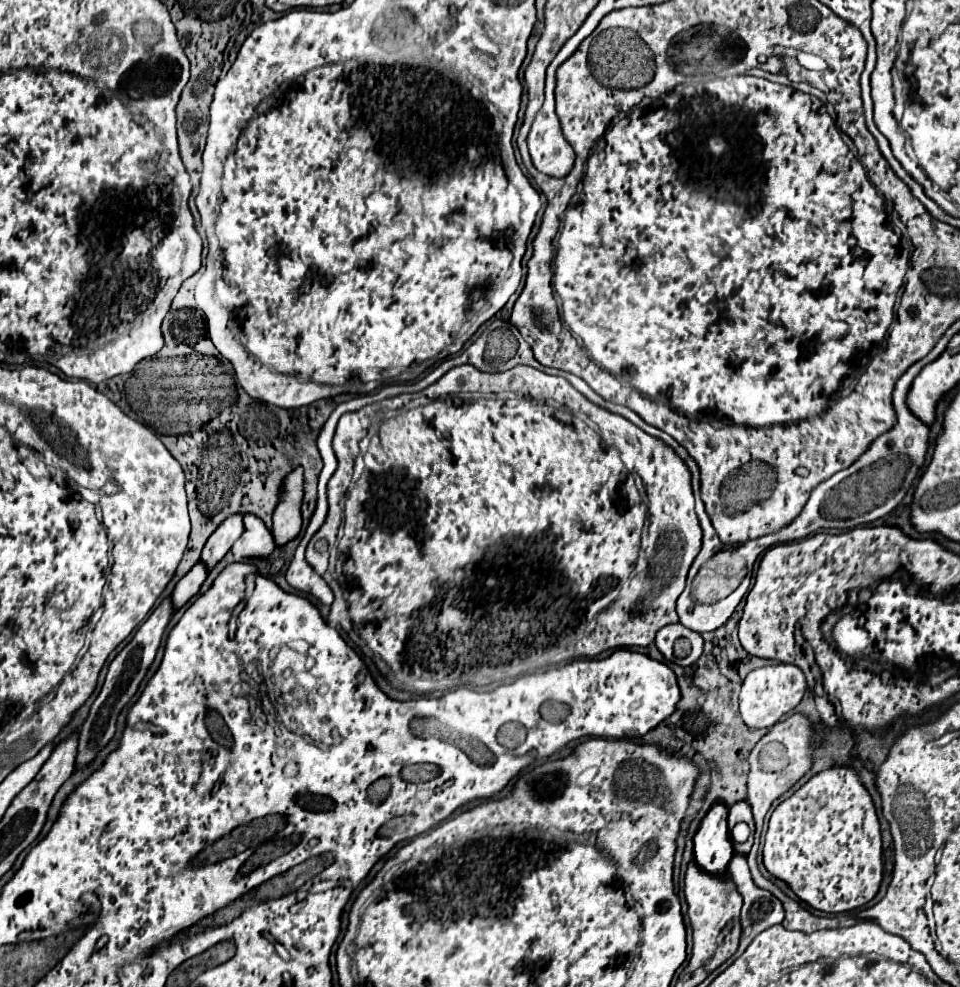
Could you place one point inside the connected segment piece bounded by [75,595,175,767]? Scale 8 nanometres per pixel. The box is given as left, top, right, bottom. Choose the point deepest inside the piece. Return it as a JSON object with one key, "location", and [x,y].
{"location":[125,673]}

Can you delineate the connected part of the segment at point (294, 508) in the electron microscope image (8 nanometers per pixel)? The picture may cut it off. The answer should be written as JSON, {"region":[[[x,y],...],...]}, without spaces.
{"region":[[[293,469],[281,483],[279,503],[273,511],[273,537],[277,545],[295,539],[301,529],[301,503],[303,503],[303,469]]]}

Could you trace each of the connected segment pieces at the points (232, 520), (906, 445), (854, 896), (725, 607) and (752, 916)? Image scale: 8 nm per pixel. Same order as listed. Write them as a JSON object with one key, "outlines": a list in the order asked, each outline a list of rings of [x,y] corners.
{"outlines":[[[[229,515],[207,539],[203,547],[201,561],[211,569],[215,563],[223,559],[223,555],[231,549],[231,545],[241,537],[243,533],[243,515]]],[[[919,361],[919,363],[911,365],[901,375],[901,379],[895,383],[893,405],[897,411],[897,425],[891,431],[887,431],[885,435],[875,439],[871,443],[871,447],[851,467],[835,473],[833,477],[823,481],[819,487],[815,487],[805,509],[791,525],[787,525],[785,529],[781,529],[777,533],[769,533],[769,535],[745,541],[737,547],[739,553],[743,555],[743,559],[747,559],[749,567],[753,567],[759,553],[763,553],[765,549],[769,549],[777,543],[803,539],[803,537],[817,533],[819,529],[843,529],[843,531],[855,529],[863,523],[871,523],[871,521],[891,513],[903,501],[903,497],[913,487],[917,475],[925,469],[925,455],[927,455],[927,447],[929,447],[931,427],[927,423],[919,423],[919,419],[915,419],[915,415],[911,415],[911,411],[907,411],[907,391],[911,389],[911,379],[915,379],[915,375],[919,375],[923,365],[927,365],[927,363]]],[[[831,765],[815,773],[771,813],[763,847],[765,867],[819,911],[843,913],[865,905],[877,895],[883,877],[881,829],[873,807],[871,793],[853,765]]],[[[691,589],[683,591],[677,599],[677,613],[679,613],[679,621],[697,631],[697,633],[705,633],[705,631],[715,631],[717,627],[721,627],[729,615],[735,611],[735,607],[739,605],[743,595],[735,595],[735,591],[723,599],[723,603],[713,603],[711,607],[699,607],[699,603],[691,603]]],[[[733,853],[729,871],[737,883],[739,893],[743,895],[743,909],[741,909],[743,933],[741,933],[741,945],[733,955],[733,959],[737,959],[761,931],[781,923],[785,911],[781,901],[771,891],[765,891],[755,885],[747,865],[747,857],[743,853]]]]}

